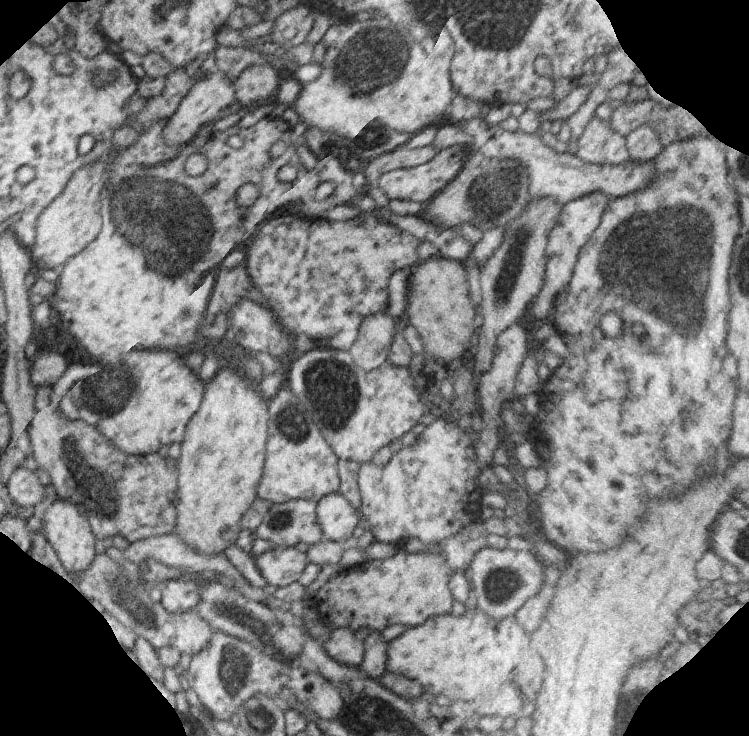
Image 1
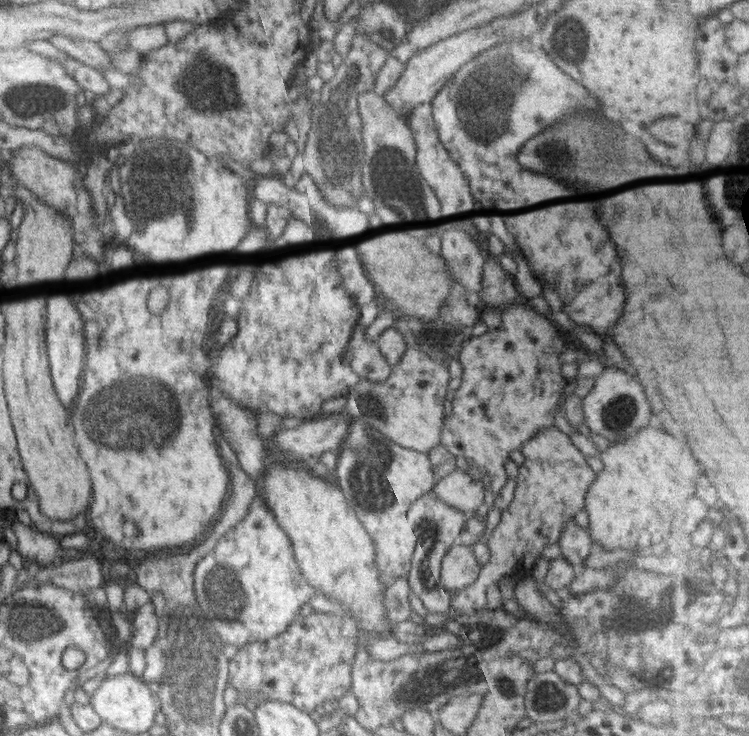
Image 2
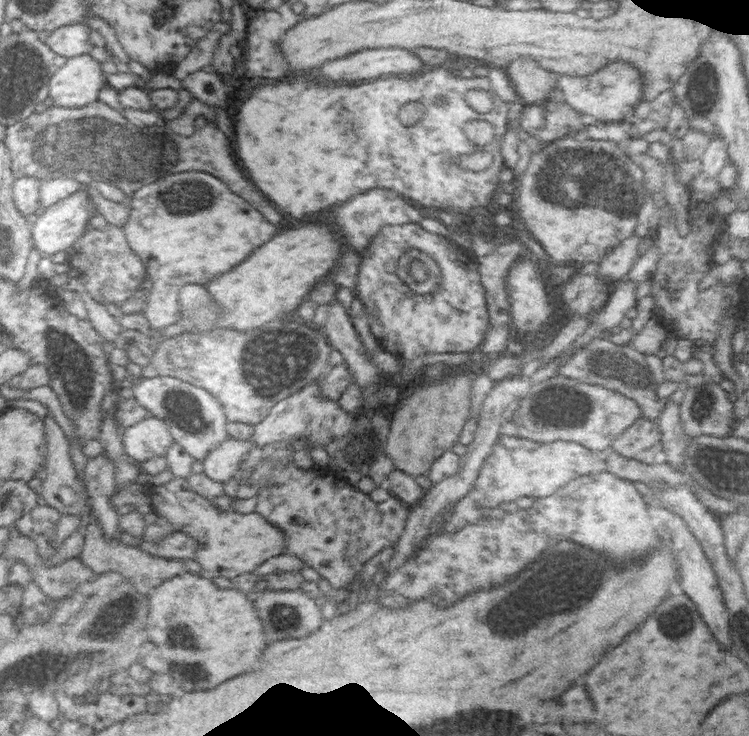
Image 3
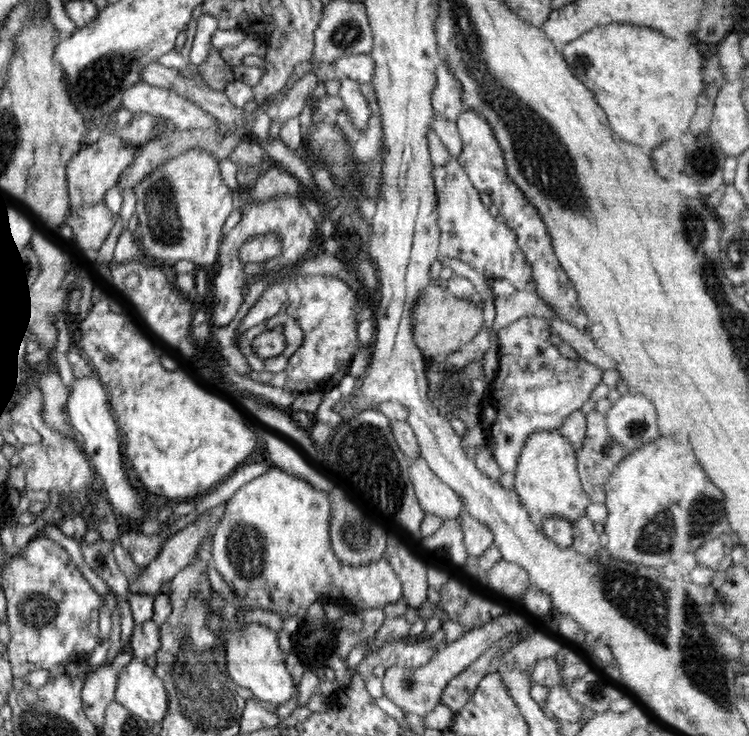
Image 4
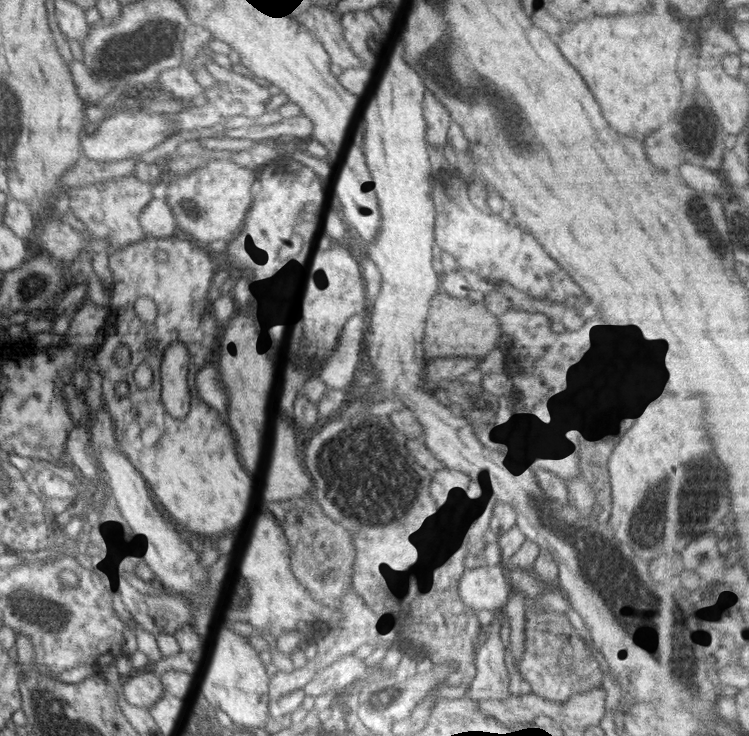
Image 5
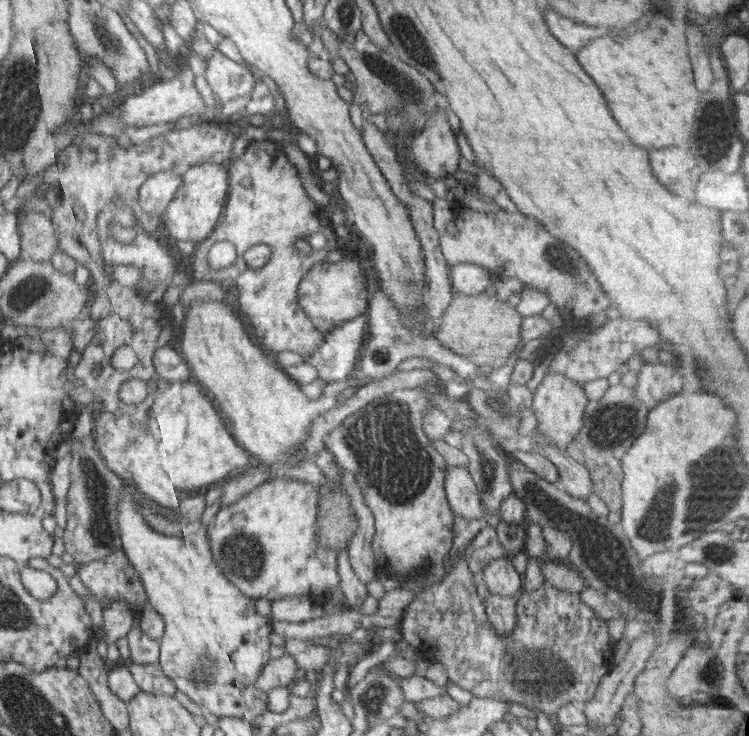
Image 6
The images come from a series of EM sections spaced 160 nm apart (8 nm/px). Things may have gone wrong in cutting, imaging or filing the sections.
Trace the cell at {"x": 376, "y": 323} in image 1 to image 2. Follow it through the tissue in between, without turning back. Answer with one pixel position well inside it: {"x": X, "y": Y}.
{"x": 366, "y": 359}

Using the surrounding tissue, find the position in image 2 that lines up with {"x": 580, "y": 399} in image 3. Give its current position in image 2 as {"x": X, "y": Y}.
{"x": 375, "y": 156}

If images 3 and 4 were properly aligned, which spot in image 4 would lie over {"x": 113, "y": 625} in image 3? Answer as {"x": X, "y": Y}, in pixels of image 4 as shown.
{"x": 653, "y": 600}

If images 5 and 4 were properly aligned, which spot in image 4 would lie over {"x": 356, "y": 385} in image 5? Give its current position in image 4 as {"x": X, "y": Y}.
{"x": 363, "y": 390}

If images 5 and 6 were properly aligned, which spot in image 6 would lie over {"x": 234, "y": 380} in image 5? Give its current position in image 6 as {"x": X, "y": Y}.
{"x": 207, "y": 361}

